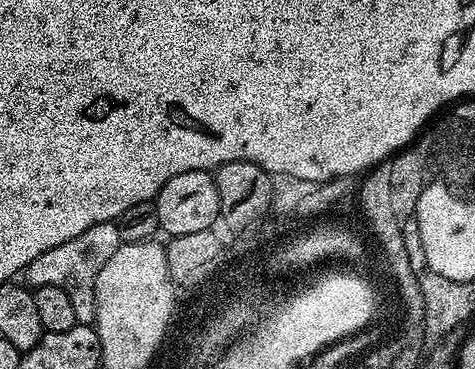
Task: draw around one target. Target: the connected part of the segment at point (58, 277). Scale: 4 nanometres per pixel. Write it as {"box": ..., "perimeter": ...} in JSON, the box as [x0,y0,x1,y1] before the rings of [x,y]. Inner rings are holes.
{"box":[25,222,120,325],"perimeter":[[[114,222],[89,226],[85,234],[77,234],[77,238],[69,238],[69,242],[61,242],[61,246],[53,246],[53,250],[45,250],[45,254],[37,254],[33,262],[25,270],[26,283],[32,289],[41,286],[57,286],[57,290],[65,290],[69,294],[69,302],[73,302],[73,314],[76,324],[94,325],[97,314],[97,274],[105,267],[105,262],[117,254],[120,246],[117,226]]]}

